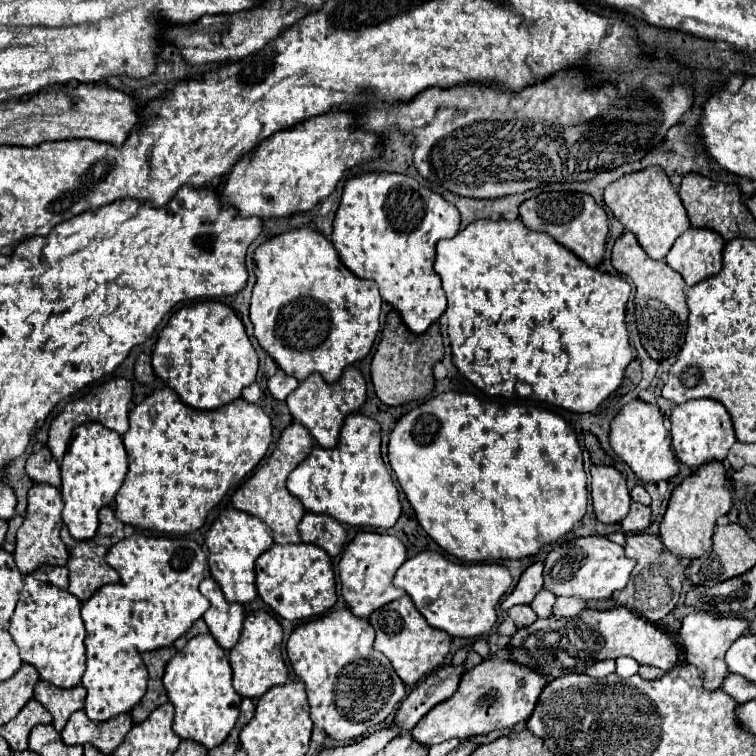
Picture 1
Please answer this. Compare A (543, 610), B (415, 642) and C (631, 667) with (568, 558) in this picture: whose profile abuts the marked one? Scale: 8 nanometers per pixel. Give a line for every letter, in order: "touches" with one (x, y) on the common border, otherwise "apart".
A: touches (550, 591)
B: apart
C: apart

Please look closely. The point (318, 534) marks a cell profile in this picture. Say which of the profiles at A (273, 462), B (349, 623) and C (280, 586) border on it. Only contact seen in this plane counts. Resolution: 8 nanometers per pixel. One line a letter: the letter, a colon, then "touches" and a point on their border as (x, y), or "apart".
A: touches (298, 525)
B: apart
C: touches (317, 545)

